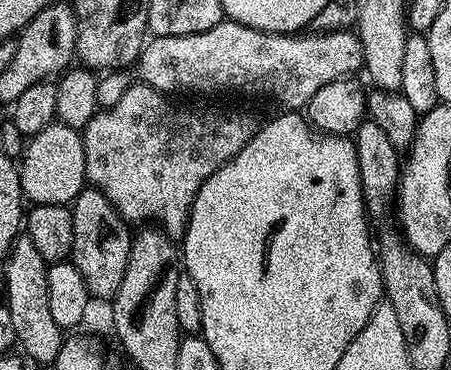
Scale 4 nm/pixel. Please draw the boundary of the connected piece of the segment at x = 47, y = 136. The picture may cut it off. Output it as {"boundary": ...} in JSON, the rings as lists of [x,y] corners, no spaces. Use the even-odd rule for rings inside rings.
{"boundary":[[[56,120],[26,143],[23,157],[18,163],[19,183],[23,189],[24,199],[28,203],[57,204],[65,206],[74,203],[78,194],[85,189],[87,173],[85,172],[85,148],[82,133]]]}

